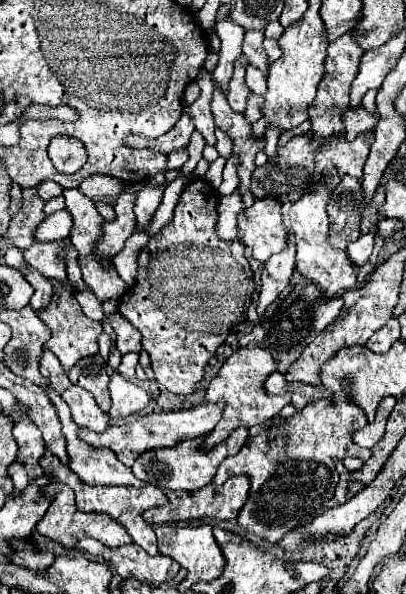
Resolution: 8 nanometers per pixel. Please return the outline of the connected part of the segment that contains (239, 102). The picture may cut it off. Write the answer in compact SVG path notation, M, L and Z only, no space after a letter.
M244 54L234 60L234 74L232 74L228 96L226 96L226 100L234 112L246 110L246 100L250 96L250 90L244 86L244 70L248 64L250 62L248 62L248 58L244 58Z

